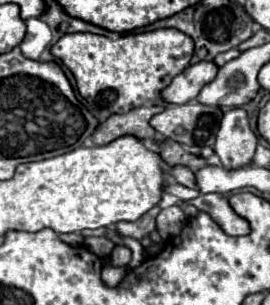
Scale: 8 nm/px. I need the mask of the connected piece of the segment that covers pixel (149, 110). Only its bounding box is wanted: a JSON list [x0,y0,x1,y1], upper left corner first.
[91,105,165,145]

